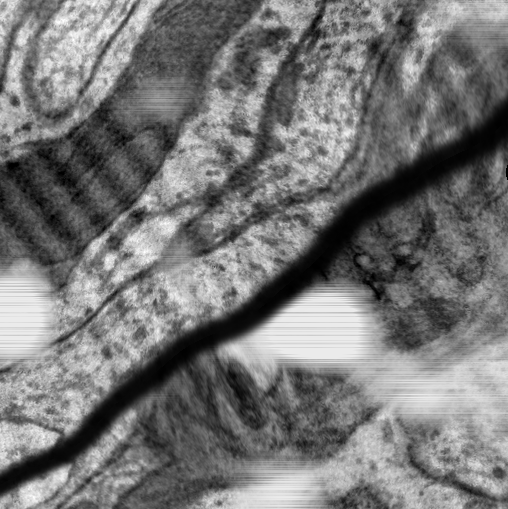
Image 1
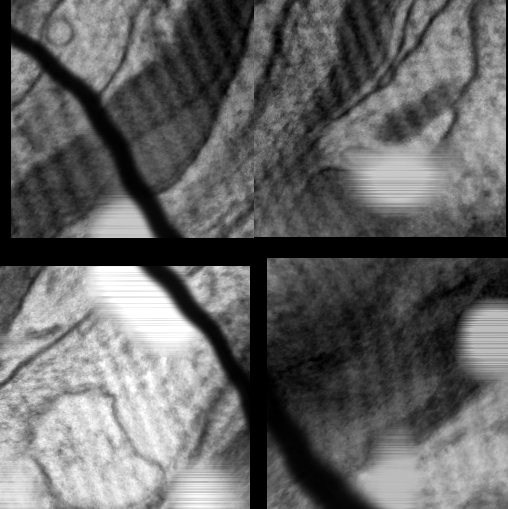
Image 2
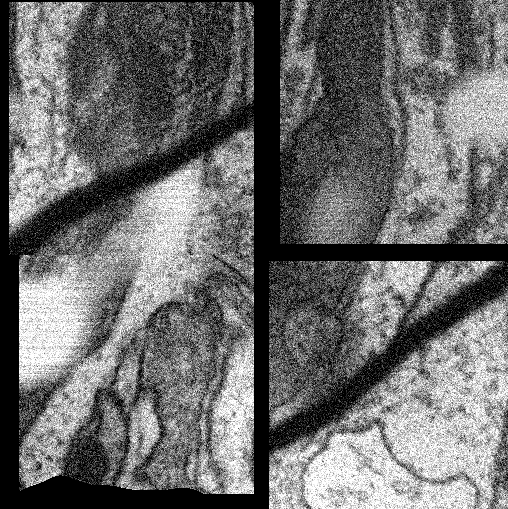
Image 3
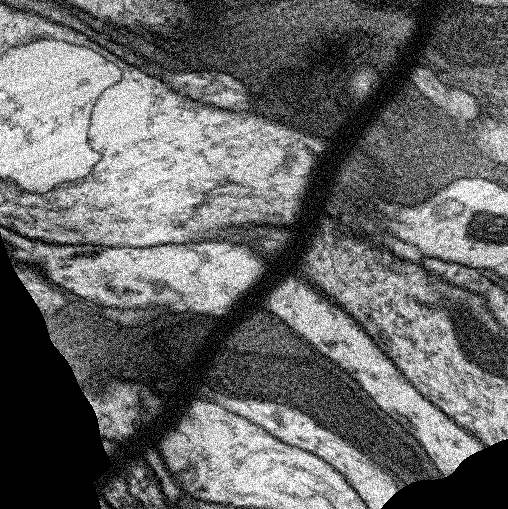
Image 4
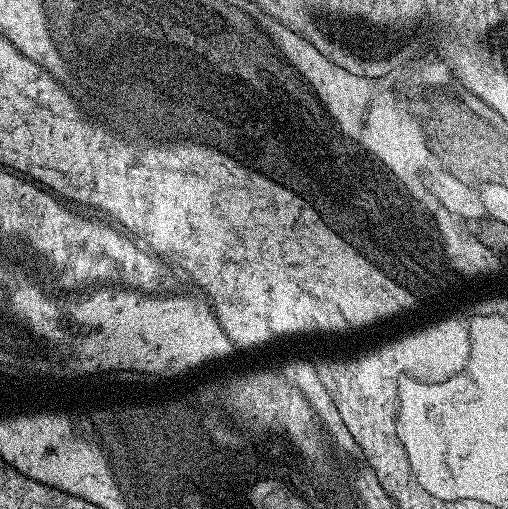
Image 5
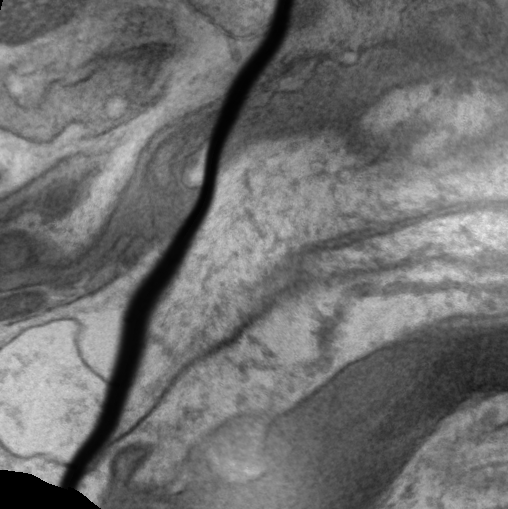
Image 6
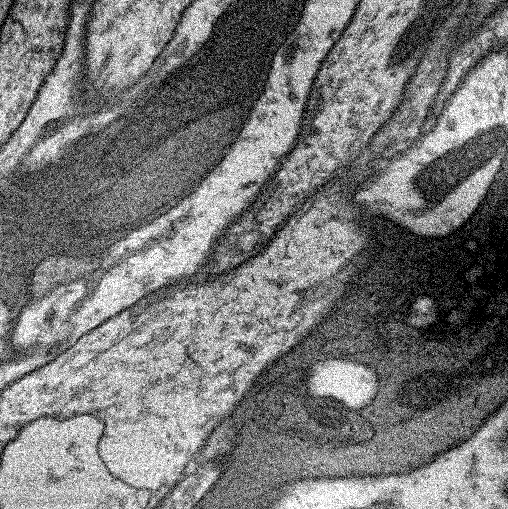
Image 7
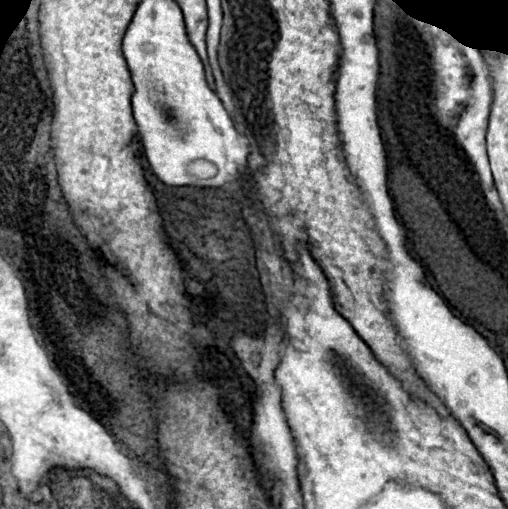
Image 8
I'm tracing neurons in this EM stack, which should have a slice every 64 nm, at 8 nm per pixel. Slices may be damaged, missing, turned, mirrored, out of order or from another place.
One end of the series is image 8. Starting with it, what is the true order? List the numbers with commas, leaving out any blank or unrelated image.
8, 2, 4, 7, 1, 6, 3, 5

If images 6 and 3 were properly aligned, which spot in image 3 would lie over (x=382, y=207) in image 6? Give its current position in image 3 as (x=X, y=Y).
(x=26, y=159)

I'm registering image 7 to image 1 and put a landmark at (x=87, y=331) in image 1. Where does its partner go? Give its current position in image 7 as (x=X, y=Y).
(x=128, y=317)

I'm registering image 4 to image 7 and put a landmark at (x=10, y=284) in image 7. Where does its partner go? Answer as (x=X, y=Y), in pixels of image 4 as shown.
(x=83, y=323)

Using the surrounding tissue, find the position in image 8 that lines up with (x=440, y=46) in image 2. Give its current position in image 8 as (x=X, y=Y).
(x=163, y=33)

